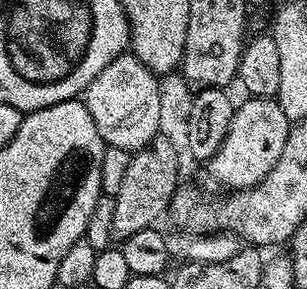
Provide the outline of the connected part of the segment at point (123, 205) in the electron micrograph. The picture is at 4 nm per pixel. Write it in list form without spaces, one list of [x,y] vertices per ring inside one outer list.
[[[157,135],[145,148],[133,153],[121,189],[114,196],[113,235],[117,241],[123,242],[139,230],[153,227],[164,211],[169,209],[173,194],[179,185],[178,154],[173,142],[167,135]]]

